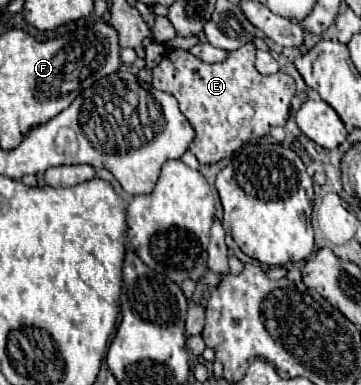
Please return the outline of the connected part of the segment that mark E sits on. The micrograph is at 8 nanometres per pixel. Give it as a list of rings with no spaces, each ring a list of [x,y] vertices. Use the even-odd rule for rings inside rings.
[[[249,42],[229,52],[227,58],[217,64],[197,62],[197,58],[185,50],[171,50],[153,68],[153,88],[175,96],[183,116],[193,126],[195,138],[189,144],[189,152],[193,152],[201,164],[219,162],[243,144],[269,134],[271,126],[283,126],[287,122],[295,94],[293,78],[281,70],[273,76],[263,76],[255,70],[253,62],[255,46]]]

